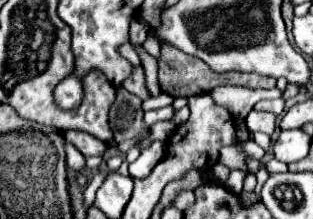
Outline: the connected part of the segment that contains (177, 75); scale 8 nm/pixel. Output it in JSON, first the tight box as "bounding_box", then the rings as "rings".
{"bounding_box":[158,46,276,96],"rings":[[[162,46],[162,56],[158,60],[158,82],[162,92],[170,94],[170,96],[196,96],[196,94],[206,94],[216,86],[224,86],[224,84],[234,84],[234,86],[244,86],[244,88],[274,88],[276,86],[276,78],[268,78],[268,76],[260,76],[260,74],[248,74],[248,72],[224,72],[224,74],[216,74],[214,70],[210,70],[206,66],[206,62],[200,62],[200,58],[192,58],[188,54],[184,54],[182,50],[176,50],[174,46]]]}

